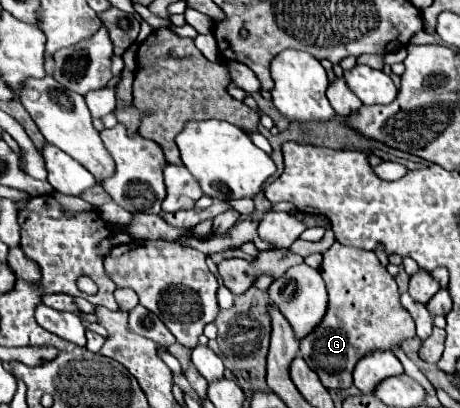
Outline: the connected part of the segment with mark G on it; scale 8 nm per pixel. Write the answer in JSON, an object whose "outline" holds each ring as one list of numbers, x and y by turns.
{"outline":[[335,243,323,253,323,263,319,271,327,285,329,309,327,309,323,323,311,335,307,335,307,339,301,341,301,357,317,373,319,381,327,389,347,389,349,385,353,385,351,373,353,373,357,359,361,359,371,349,391,349,391,345,399,345,403,339,415,337,415,321,405,311,405,307,399,303,397,283,387,273,387,269,381,267,375,253]]}

